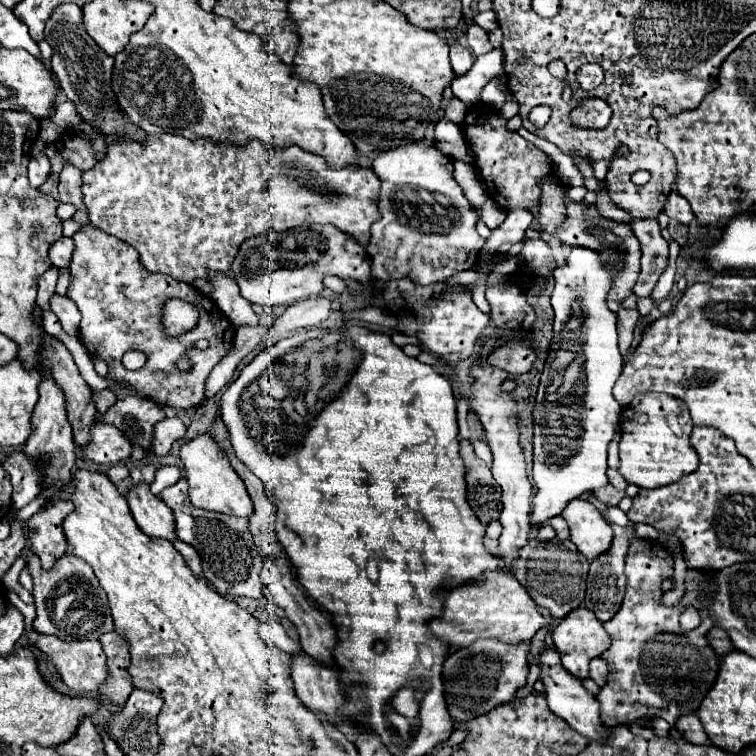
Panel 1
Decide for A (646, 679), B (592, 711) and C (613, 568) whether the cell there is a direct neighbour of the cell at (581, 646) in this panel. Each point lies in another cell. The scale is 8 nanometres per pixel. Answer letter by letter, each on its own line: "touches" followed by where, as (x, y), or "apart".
A: touches (608, 634)
B: touches (564, 667)
C: touches (593, 612)

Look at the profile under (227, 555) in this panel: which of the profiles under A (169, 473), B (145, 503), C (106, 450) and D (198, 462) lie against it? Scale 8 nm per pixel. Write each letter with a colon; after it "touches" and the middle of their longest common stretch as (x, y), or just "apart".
A: touches (171, 486)
B: touches (171, 513)
C: apart
D: touches (206, 509)

